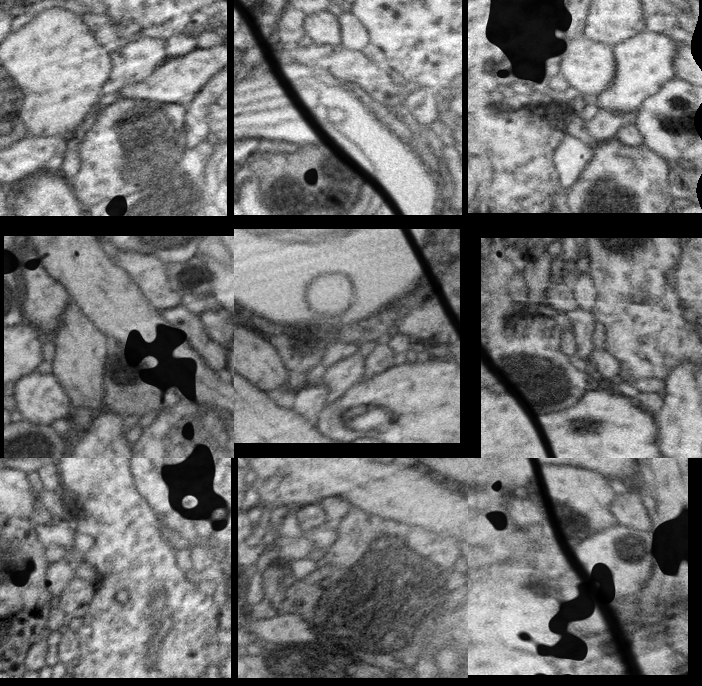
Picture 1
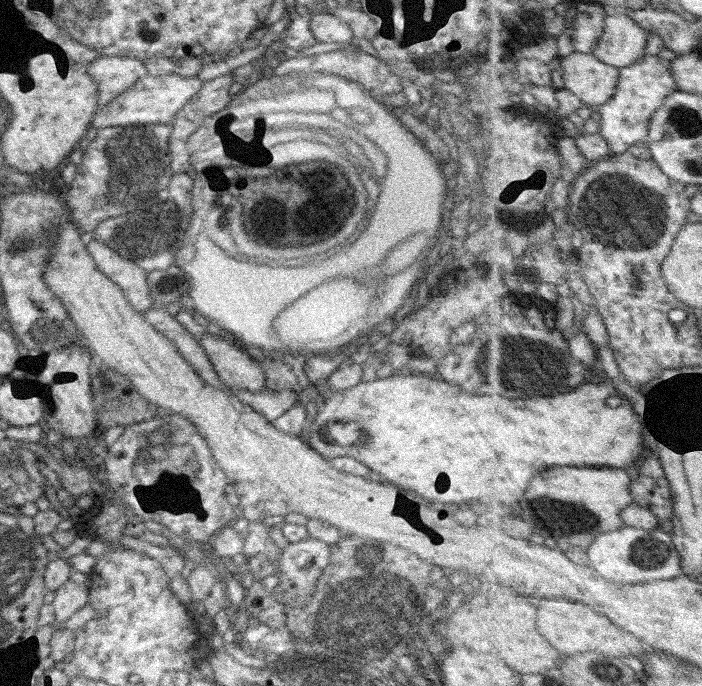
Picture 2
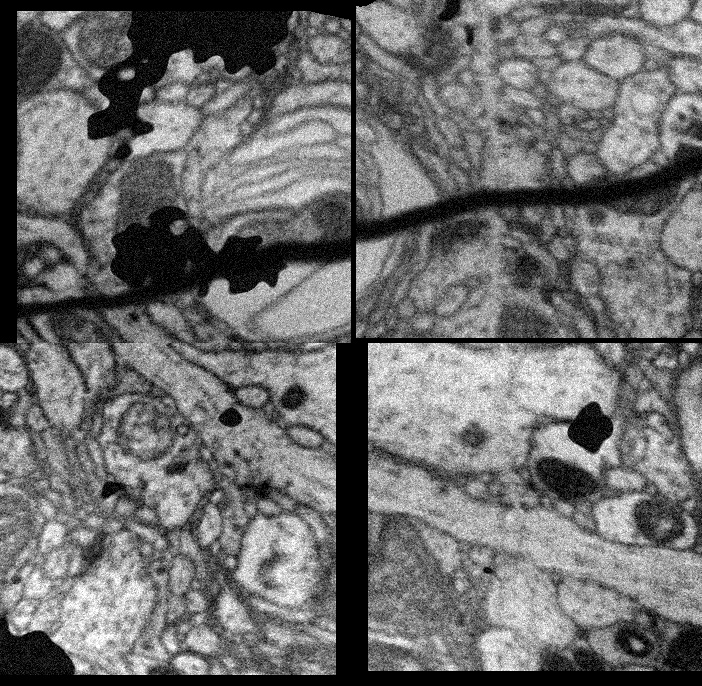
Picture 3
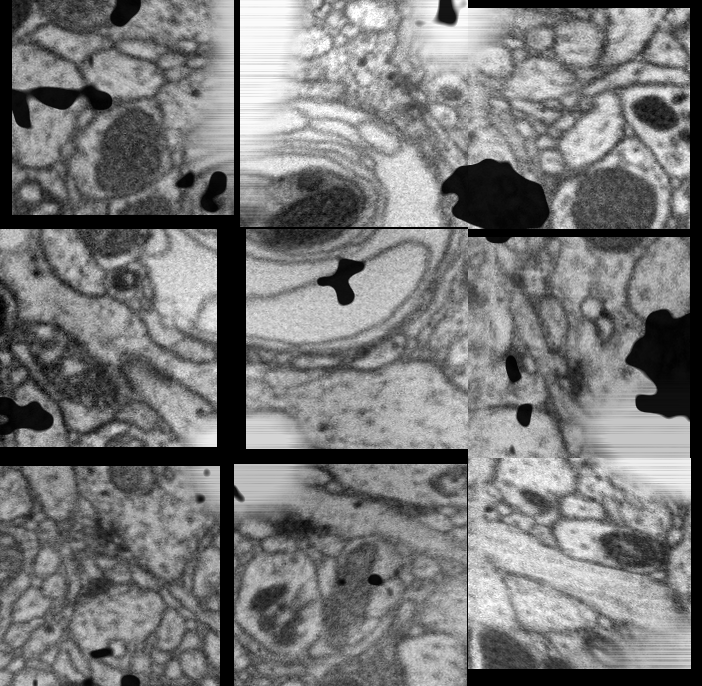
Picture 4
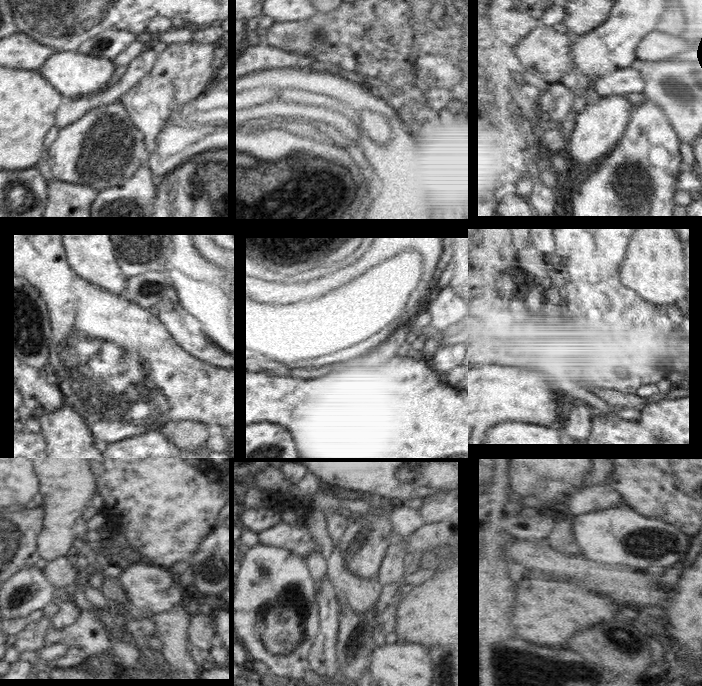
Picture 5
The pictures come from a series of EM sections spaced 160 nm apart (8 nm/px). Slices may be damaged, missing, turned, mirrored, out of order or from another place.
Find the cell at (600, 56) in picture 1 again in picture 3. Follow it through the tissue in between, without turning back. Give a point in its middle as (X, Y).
(578, 84)

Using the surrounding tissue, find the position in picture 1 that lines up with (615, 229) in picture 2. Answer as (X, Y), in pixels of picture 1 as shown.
(616, 245)

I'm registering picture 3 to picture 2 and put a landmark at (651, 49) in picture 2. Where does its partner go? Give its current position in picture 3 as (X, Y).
(664, 58)

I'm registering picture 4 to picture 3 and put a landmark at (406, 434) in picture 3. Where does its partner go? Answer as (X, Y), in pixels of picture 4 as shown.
(395, 475)

